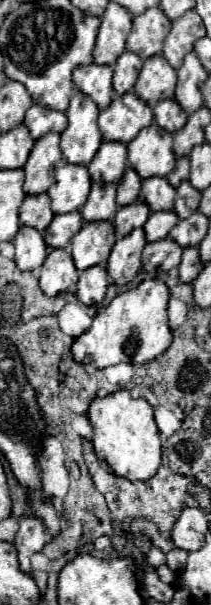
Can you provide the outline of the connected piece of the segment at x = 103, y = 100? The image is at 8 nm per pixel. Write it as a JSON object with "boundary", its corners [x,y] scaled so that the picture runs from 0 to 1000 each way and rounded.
{"boundary":[[[422,106],[346,116],[355,145],[412,155],[469,179],[517,175],[545,159],[526,129],[536,129],[536,112],[507,106]]]}

